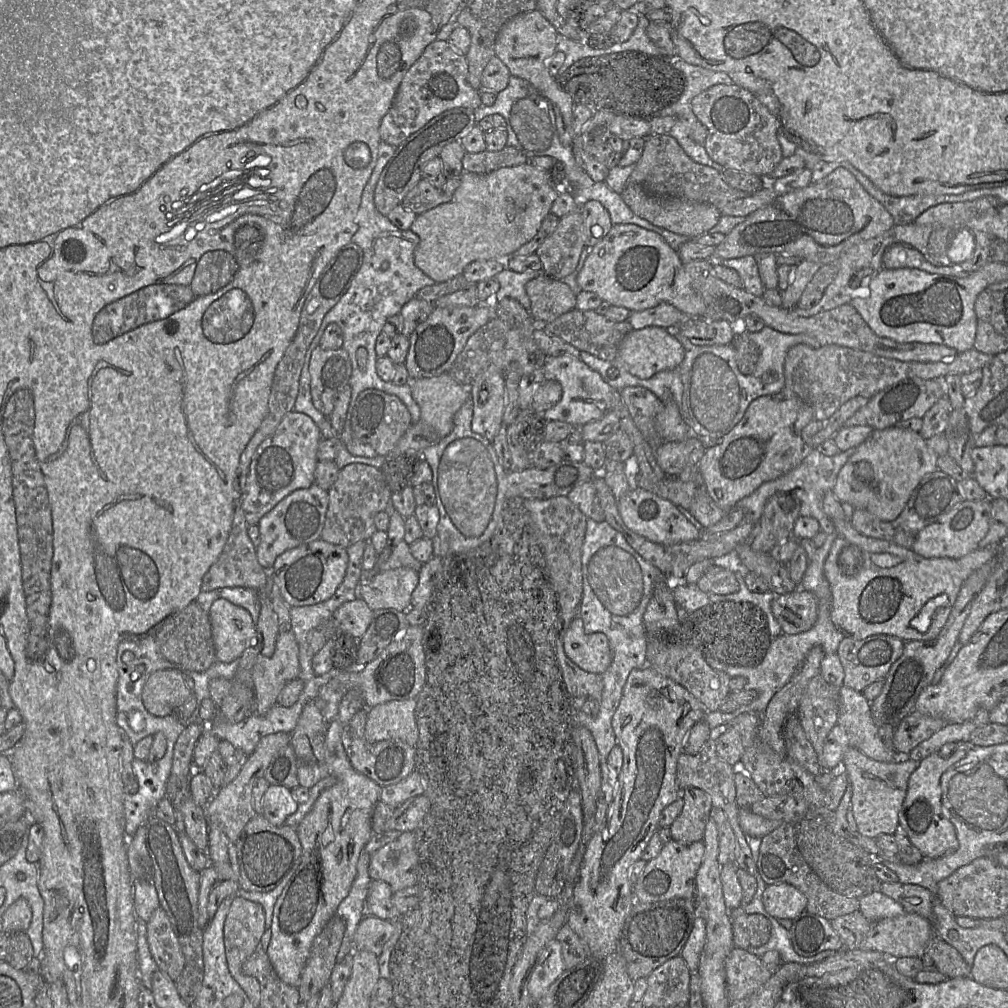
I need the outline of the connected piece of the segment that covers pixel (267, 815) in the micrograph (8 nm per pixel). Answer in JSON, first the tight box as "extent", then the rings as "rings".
{"extent":[261,785,298,826],"rings":[[[271,785],[262,798],[261,815],[274,826],[283,826],[285,819],[298,809],[292,790],[284,786]]]}

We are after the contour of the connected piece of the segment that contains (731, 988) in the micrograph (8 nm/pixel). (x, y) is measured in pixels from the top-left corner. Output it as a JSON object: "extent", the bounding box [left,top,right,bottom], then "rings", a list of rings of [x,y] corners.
{"extent":[725,947,774,1003],"rings":[[[734,947],[725,961],[726,989],[730,1003],[754,993],[774,972],[763,963],[761,956]]]}

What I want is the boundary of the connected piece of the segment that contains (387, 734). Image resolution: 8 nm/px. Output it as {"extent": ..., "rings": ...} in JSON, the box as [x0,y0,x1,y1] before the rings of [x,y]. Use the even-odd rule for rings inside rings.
{"extent":[364,699,418,747],"rings":[[[407,699],[390,701],[369,708],[364,730],[366,740],[374,743],[382,740],[399,739],[415,747],[418,740],[418,729],[414,715],[415,706],[415,699]]]}

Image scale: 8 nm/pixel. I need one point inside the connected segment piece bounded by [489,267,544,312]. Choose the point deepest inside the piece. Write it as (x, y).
(512, 284)

